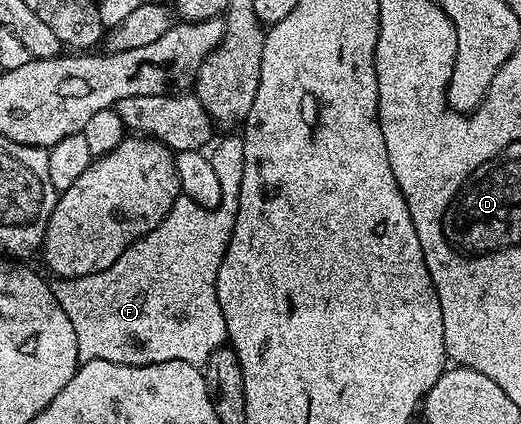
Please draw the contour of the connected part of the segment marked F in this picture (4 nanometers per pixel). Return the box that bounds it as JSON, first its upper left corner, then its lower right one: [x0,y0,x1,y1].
[54,136,245,368]

